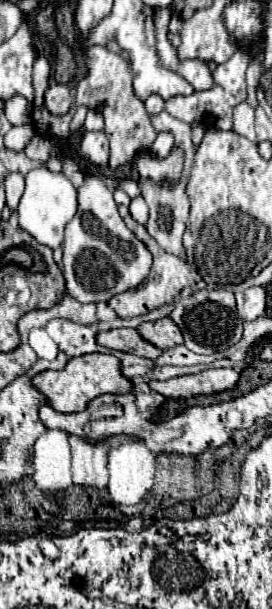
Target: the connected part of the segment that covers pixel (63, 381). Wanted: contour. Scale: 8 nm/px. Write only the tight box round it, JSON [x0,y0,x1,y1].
[32,354,132,412]

